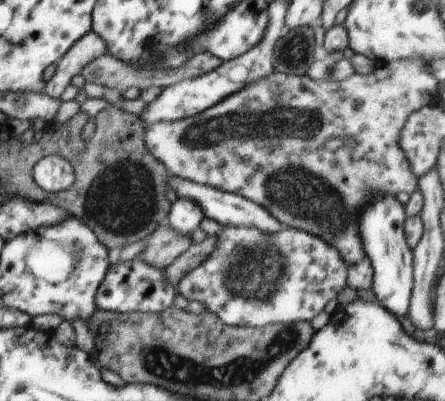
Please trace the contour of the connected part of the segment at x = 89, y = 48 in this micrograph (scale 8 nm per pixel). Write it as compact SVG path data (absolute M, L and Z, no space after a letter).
M93 30L87 32L57 62L59 66L53 77L46 82L45 94L59 99L63 90L71 83L72 77L80 74L86 64L105 53L105 41Z

